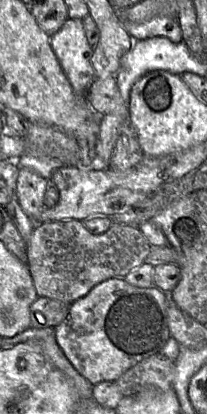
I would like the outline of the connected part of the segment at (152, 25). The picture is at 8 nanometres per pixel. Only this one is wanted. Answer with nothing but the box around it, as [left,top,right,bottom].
[123,16,183,43]

